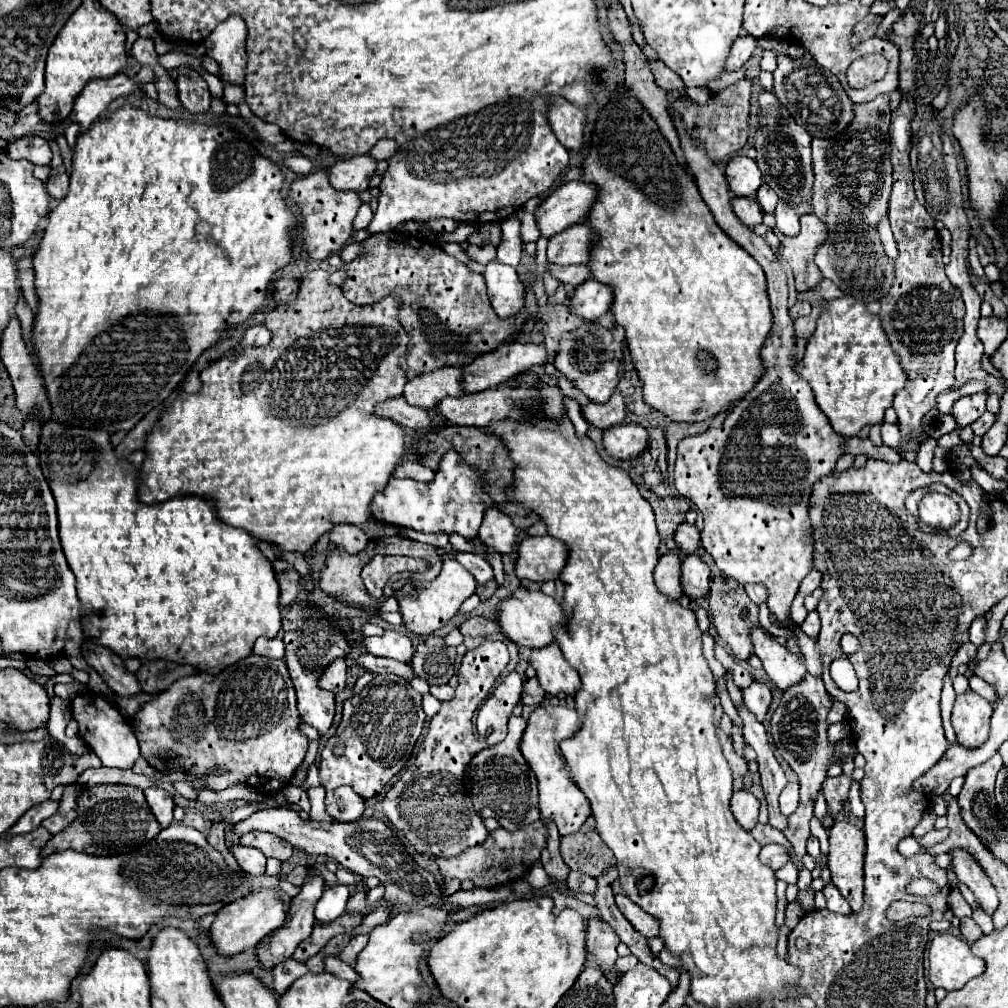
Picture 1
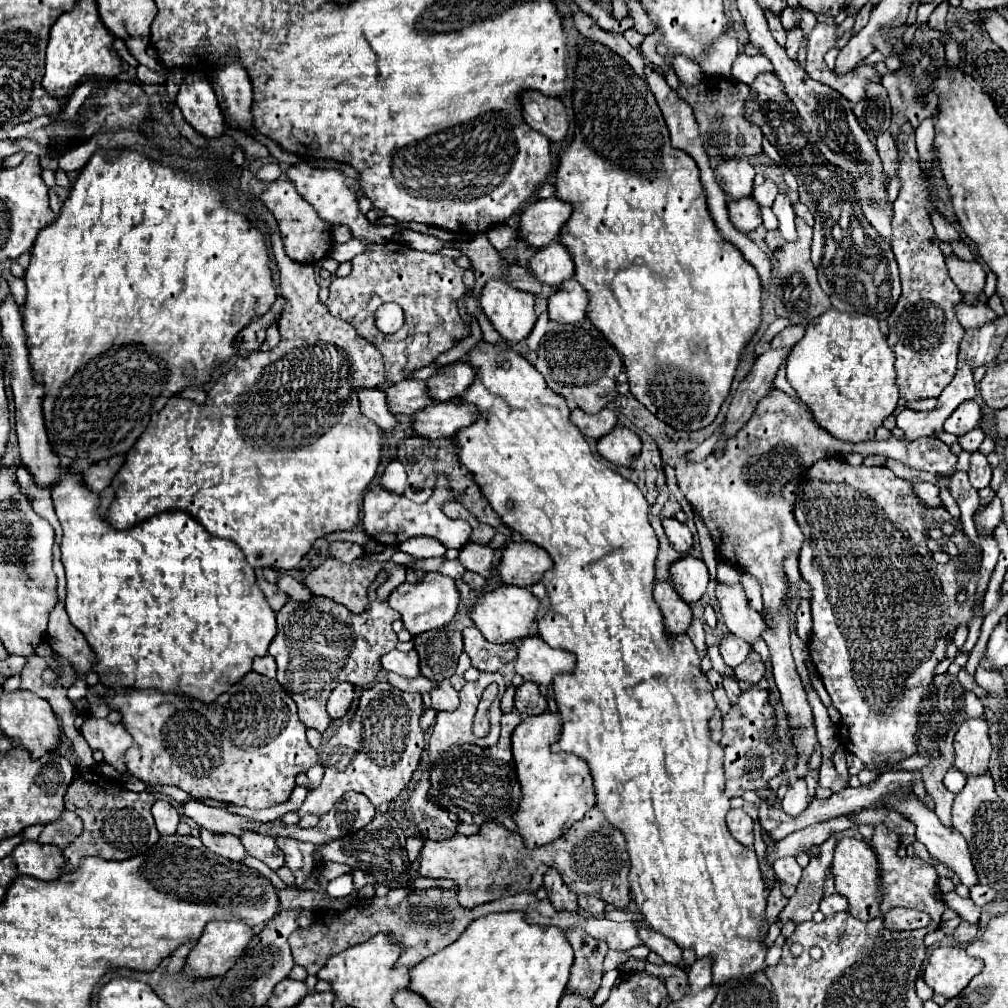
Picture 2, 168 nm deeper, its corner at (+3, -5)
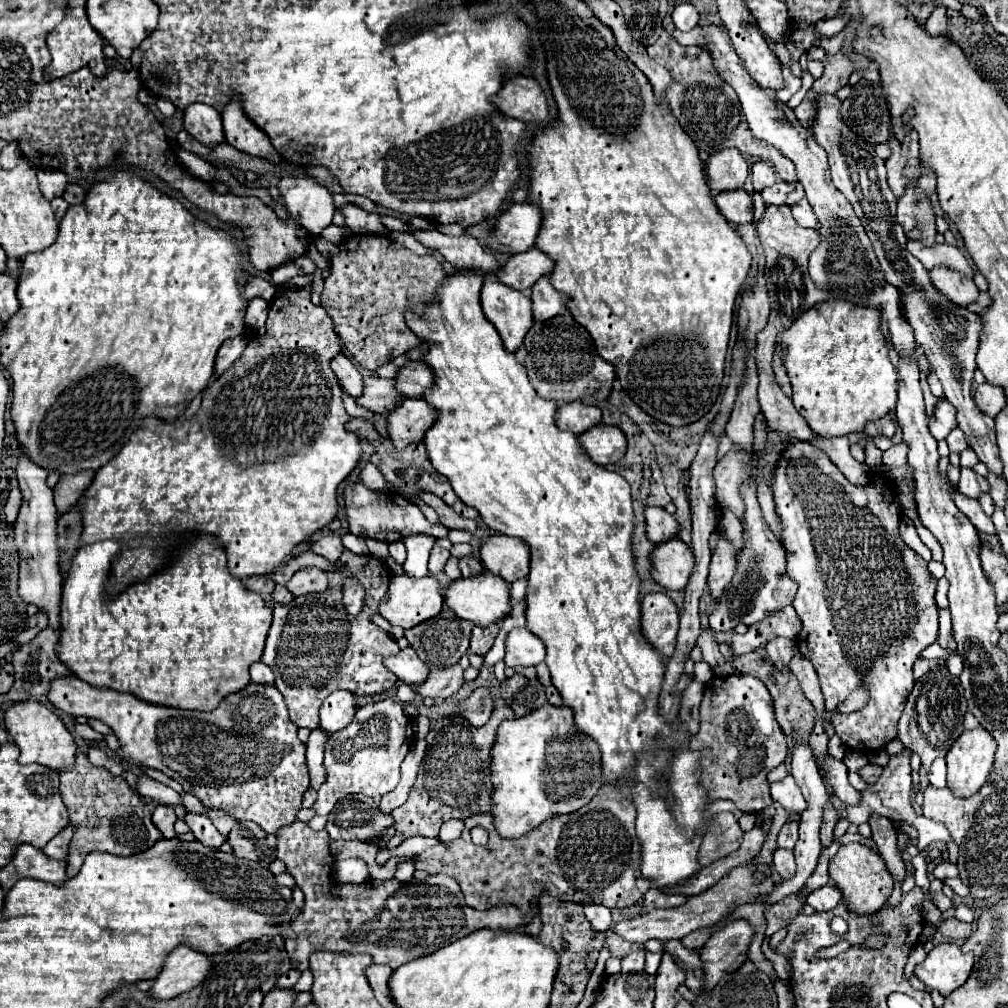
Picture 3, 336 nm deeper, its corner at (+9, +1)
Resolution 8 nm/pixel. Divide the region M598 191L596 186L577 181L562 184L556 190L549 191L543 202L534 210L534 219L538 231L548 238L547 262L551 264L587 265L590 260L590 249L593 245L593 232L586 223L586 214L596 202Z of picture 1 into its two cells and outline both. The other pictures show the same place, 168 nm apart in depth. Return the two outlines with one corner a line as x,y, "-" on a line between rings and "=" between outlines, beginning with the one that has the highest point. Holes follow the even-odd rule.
580,180
565,182
553,192
549,191
533,212
538,231
550,239
570,226
586,223
586,214
596,197
596,186
=
587,223
575,224
552,235
547,245
548,263
564,266
587,265
593,245
593,232

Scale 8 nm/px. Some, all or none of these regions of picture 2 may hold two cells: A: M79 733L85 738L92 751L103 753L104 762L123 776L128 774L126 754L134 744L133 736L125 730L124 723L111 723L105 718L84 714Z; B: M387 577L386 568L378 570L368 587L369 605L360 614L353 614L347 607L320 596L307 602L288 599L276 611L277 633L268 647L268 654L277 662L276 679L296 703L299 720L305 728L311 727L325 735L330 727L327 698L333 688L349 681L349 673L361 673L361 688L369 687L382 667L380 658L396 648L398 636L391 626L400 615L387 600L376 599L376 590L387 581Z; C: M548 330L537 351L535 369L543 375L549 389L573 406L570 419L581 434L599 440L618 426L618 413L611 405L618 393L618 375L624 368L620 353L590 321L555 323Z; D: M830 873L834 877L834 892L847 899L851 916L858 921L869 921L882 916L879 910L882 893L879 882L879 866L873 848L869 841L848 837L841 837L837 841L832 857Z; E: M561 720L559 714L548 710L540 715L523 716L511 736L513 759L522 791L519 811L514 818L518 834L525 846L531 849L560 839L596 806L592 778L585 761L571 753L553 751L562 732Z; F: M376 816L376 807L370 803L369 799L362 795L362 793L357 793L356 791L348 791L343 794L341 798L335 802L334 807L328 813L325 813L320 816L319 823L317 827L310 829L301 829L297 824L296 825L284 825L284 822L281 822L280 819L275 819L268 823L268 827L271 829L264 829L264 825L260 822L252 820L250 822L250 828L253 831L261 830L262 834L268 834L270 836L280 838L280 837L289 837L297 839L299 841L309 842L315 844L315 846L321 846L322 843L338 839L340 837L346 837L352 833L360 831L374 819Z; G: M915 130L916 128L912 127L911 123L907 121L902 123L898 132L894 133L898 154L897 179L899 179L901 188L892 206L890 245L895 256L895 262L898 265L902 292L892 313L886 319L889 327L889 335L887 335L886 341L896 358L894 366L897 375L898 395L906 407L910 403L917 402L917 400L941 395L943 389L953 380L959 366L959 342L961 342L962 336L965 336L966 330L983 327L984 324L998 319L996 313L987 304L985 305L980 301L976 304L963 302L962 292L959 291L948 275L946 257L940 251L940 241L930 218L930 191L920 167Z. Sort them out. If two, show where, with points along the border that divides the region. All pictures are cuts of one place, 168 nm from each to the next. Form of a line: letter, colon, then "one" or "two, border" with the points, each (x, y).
A: one
B: one
C: two, border (573, 407), (579, 407), (590, 413), (596, 412), (603, 407), (610, 407)
D: one
E: one
F: one
G: two, border (962, 301), (956, 307), (955, 314), (956, 319), (966, 329)

